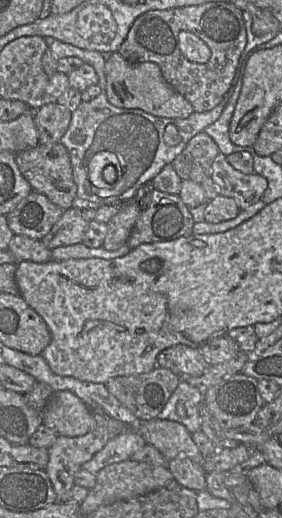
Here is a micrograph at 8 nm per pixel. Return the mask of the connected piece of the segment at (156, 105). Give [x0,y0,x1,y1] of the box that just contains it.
[105,52,194,119]

